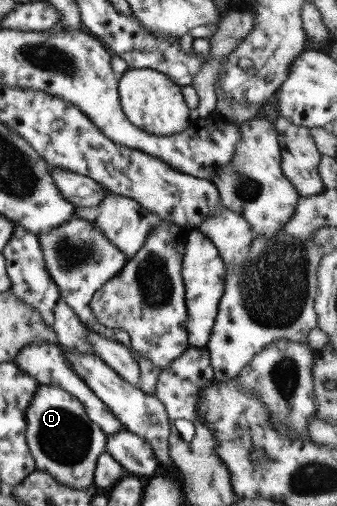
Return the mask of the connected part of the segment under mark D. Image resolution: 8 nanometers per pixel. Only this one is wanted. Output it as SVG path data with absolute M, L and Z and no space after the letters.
M40 385L31 404L29 404L29 408L25 410L25 417L27 417L27 444L29 452L35 459L36 470L53 475L57 483L73 487L73 489L93 490L95 488L94 472L97 459L105 451L107 435L99 428L99 425L95 425L88 417L82 402L59 386Z

